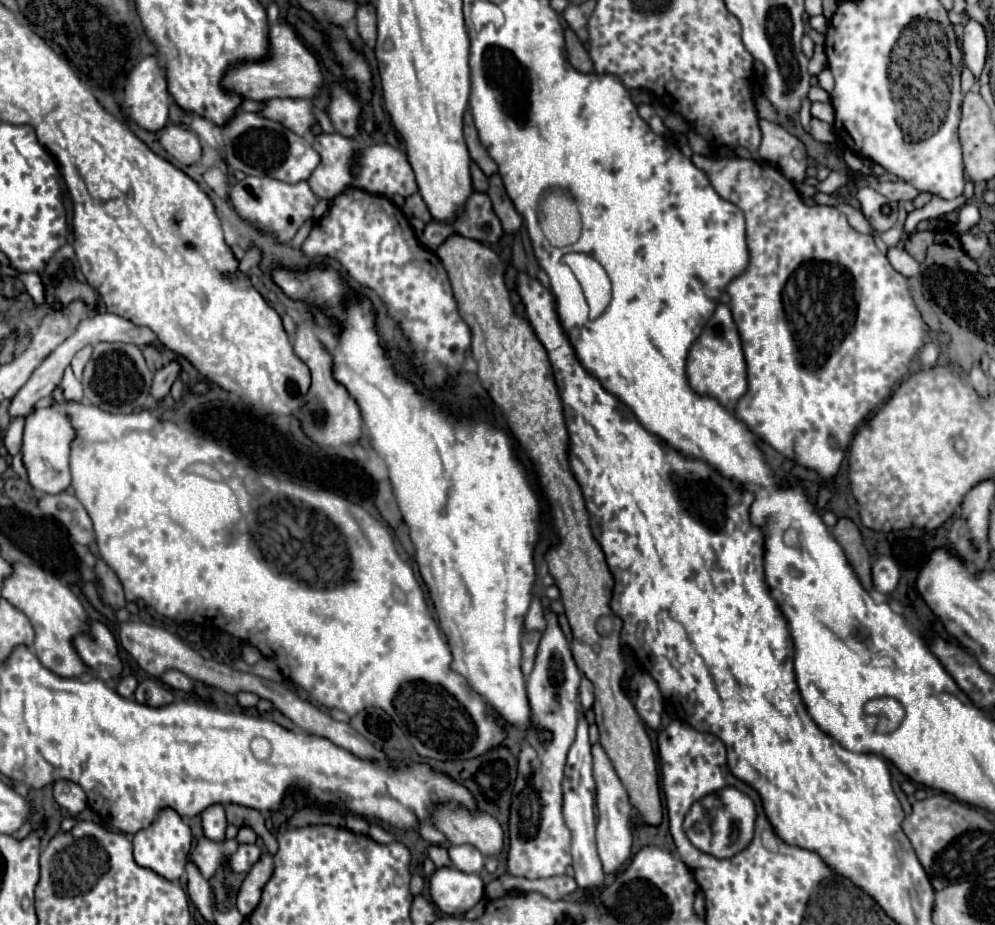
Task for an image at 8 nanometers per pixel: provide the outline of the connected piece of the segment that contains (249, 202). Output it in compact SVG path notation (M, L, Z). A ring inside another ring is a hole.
M247 176L245 180L231 186L229 196L241 218L253 222L259 228L271 230L279 242L291 240L301 228L301 224L313 216L313 208L319 202L319 196L311 190L311 186L305 180L297 184L287 184L267 176Z

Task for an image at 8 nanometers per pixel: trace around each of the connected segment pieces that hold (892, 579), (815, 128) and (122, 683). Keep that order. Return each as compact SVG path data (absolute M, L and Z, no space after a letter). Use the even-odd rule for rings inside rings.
M881 556L873 564L873 586L881 594L891 594L899 582L899 570L895 562L887 556Z
M811 118L811 134L815 140L819 142L833 142L835 140L835 132L833 132L833 126L827 124L827 122L821 122L821 120L815 120Z
M127 676L127 678L121 678L121 680L119 680L115 692L117 692L119 696L123 696L123 698L133 698L135 688L137 688L137 680L135 680L133 676Z

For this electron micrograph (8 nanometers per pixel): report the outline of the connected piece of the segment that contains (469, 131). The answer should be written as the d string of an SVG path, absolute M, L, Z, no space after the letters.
M469 112L465 114L465 142L467 142L473 162L485 172L485 176L493 176L497 172L497 166L491 160L491 156L487 154L485 146L479 142L479 136L477 136L477 130L475 130L475 124L473 124L473 118Z

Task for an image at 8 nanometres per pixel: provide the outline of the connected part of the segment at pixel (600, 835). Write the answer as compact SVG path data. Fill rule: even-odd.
M595 744L593 746L593 770L595 770L595 782L597 782L597 852L603 864L605 874L615 874L631 856L633 836L629 830L629 812L631 812L631 800L627 790L623 788L619 776L613 770L611 760L607 758L605 750Z

